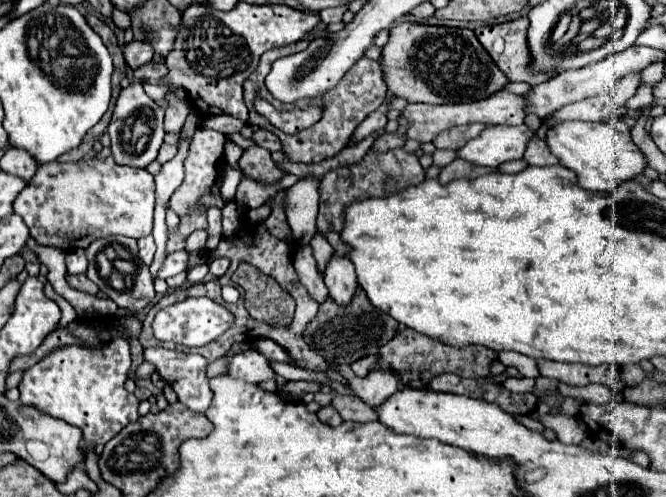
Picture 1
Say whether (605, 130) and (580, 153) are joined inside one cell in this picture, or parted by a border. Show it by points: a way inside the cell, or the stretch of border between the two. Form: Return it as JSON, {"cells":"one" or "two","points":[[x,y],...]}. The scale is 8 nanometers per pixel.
{"cells":"one","points":[[592,142]]}

